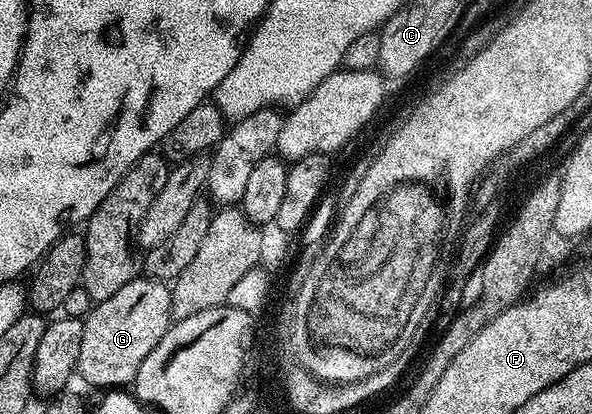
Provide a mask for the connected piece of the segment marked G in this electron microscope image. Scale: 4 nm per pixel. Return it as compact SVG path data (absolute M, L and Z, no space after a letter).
M136 278L125 282L113 298L98 301L83 320L78 375L100 390L130 385L141 362L149 358L149 350L161 342L172 323L171 289L164 281Z

